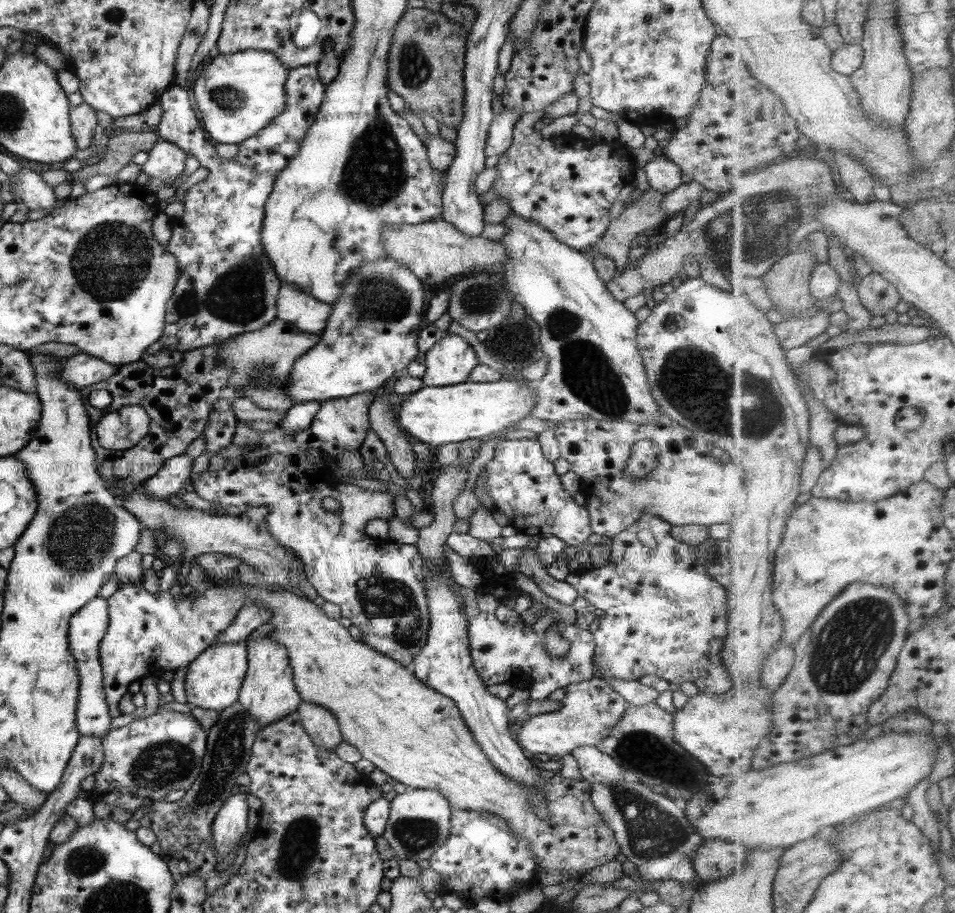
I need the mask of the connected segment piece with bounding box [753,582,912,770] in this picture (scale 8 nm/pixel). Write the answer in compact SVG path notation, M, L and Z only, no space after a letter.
M854 582L823 610L818 622L795 644L796 662L786 682L775 692L774 730L758 748L753 769L772 768L857 743L873 725L870 711L890 688L902 651L910 637L909 603L894 588Z

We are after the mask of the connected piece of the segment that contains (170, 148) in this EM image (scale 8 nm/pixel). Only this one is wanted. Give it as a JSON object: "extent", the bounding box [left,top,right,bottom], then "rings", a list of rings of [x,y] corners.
{"extent":[141,137,187,183],"rings":[[[158,137],[156,145],[147,153],[148,160],[141,165],[142,172],[146,172],[149,177],[160,179],[165,183],[171,183],[184,170],[184,161],[187,154],[182,150]]]}

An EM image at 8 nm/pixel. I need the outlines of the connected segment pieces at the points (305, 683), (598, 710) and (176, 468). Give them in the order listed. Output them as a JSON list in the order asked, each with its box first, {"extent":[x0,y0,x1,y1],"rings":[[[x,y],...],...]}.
[{"extent":[211,576,621,883],"rings":[[[235,576],[229,580],[211,582],[220,590],[224,588],[242,590],[244,596],[248,598],[246,604],[260,604],[272,611],[272,617],[266,623],[272,625],[272,631],[267,637],[287,648],[290,666],[294,672],[294,685],[300,698],[304,702],[312,702],[332,711],[339,722],[343,740],[358,748],[362,758],[370,760],[378,770],[382,770],[387,776],[402,782],[407,787],[438,791],[456,810],[478,812],[482,810],[501,816],[518,839],[524,839],[531,844],[531,851],[537,862],[536,875],[541,870],[546,872],[559,870],[562,873],[561,882],[566,883],[571,878],[580,878],[593,868],[614,860],[621,853],[613,830],[604,824],[591,801],[591,786],[587,780],[566,778],[560,773],[546,775],[541,786],[541,794],[545,798],[549,817],[541,819],[535,811],[529,792],[523,789],[518,781],[503,775],[502,771],[490,762],[488,755],[475,741],[468,725],[461,718],[461,712],[454,701],[418,680],[411,668],[379,653],[362,641],[354,640],[348,628],[330,619],[322,609],[306,597],[274,589],[262,582],[243,584]]]},{"extent":[517,676,628,758],"rings":[[[602,676],[569,684],[561,707],[553,711],[531,715],[526,723],[518,723],[517,741],[530,755],[547,754],[551,758],[570,754],[582,746],[596,747],[612,731],[625,714],[628,702],[610,688]]]},{"extent":[142,453,193,499],"rings":[[[186,453],[166,460],[162,468],[142,486],[145,493],[157,499],[169,499],[171,494],[180,495],[192,473],[193,458]]]}]

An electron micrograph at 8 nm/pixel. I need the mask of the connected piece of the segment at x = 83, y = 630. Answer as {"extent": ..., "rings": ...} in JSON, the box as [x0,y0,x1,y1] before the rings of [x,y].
{"extent":[68,598,112,738],"rings":[[[94,598],[70,618],[68,626],[69,649],[75,658],[80,679],[75,725],[80,736],[102,738],[110,730],[112,715],[103,690],[103,670],[100,662],[99,644],[106,635],[109,624],[108,602],[106,598]]]}

